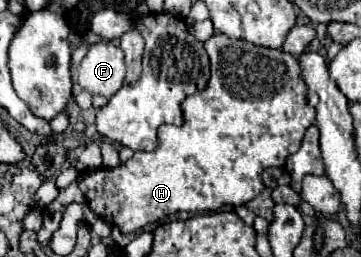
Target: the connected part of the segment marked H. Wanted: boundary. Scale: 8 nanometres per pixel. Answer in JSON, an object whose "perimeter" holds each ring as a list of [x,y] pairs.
{"perimeter":[[[216,32],[208,42],[204,42],[204,50],[210,56],[210,80],[208,80],[208,84],[206,84],[206,88],[202,92],[196,92],[196,94],[184,98],[184,102],[182,102],[182,114],[186,110],[184,124],[182,126],[160,128],[158,130],[158,146],[156,146],[154,152],[134,152],[134,156],[126,164],[120,164],[114,170],[100,168],[96,172],[94,170],[88,170],[88,172],[82,172],[78,176],[78,184],[80,184],[80,190],[84,192],[84,196],[88,200],[88,206],[102,220],[116,224],[122,232],[136,232],[138,228],[144,228],[148,224],[154,224],[154,222],[158,222],[164,216],[174,214],[174,212],[192,212],[192,214],[196,214],[196,212],[212,212],[212,210],[218,210],[218,208],[222,208],[226,204],[230,204],[230,206],[246,204],[248,200],[252,200],[254,196],[258,196],[262,192],[262,188],[264,188],[262,184],[258,184],[260,174],[266,168],[272,168],[272,166],[282,168],[284,162],[286,162],[286,158],[300,148],[300,142],[302,142],[304,132],[308,130],[308,126],[312,126],[316,122],[316,110],[308,102],[308,84],[304,82],[304,78],[300,74],[300,64],[298,64],[298,58],[296,56],[292,56],[288,52],[282,52],[282,50],[254,46],[254,44],[250,44],[246,40],[234,40],[234,38],[228,38],[228,36],[220,34],[220,32]]]}

